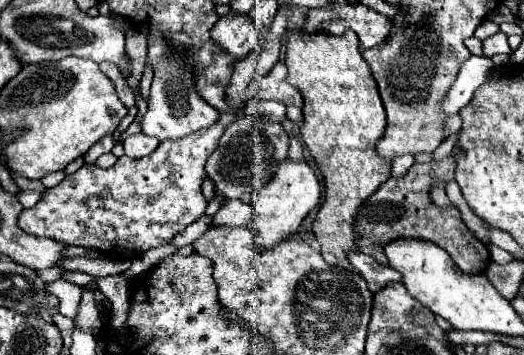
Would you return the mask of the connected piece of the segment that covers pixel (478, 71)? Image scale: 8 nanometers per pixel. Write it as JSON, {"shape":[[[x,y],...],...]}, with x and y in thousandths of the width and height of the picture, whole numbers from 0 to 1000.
{"shape":[[[897,158],[882,180],[882,192],[878,192],[870,225],[866,225],[866,237],[859,242],[859,259],[851,259],[851,270],[844,276],[844,321],[847,327],[863,327],[882,299],[889,299],[901,282],[905,254],[916,237],[927,231],[927,220],[935,214],[939,192],[943,192],[943,180],[939,180],[935,163]]]}

